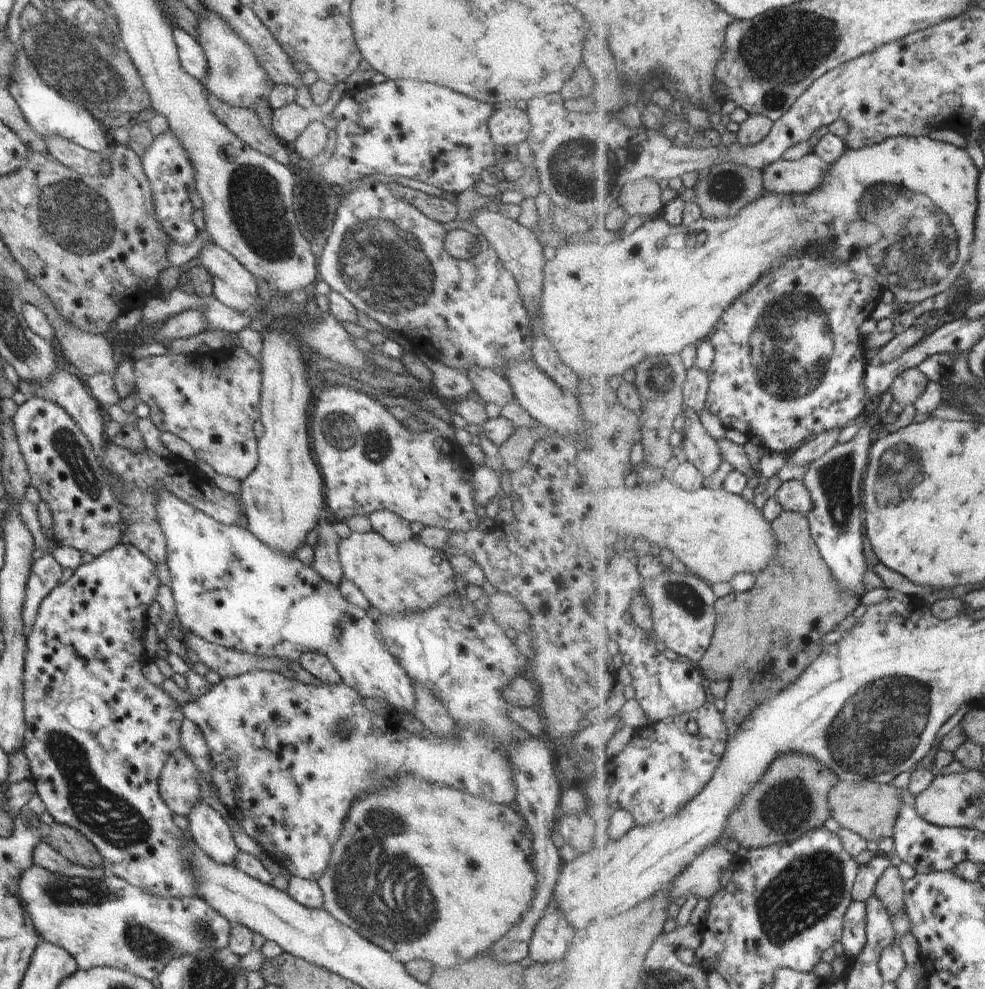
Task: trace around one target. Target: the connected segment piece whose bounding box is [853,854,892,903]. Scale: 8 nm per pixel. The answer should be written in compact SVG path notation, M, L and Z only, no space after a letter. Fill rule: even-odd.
M877 855L869 863L861 865L853 893L856 901L864 901L874 896L880 879L892 866L891 855Z

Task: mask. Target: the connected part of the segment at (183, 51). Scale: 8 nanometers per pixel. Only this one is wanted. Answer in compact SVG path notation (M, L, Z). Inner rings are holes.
M181 28L172 29L173 37L178 47L179 61L183 70L201 83L204 82L207 71L207 60L203 55L202 48L200 48L197 40L185 30Z

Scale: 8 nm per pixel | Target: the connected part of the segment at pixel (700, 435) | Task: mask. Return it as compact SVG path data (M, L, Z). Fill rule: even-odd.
M686 406L683 409L687 422L682 430L685 438L681 446L688 460L692 461L706 478L710 478L725 461L719 447L719 440L711 436L704 428L696 409Z

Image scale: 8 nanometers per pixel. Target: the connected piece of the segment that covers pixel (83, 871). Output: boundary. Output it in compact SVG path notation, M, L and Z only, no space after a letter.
M41 840L34 847L32 860L34 865L41 866L48 872L62 876L100 880L105 876L103 868L87 869L66 860L62 854L54 850L45 840Z

